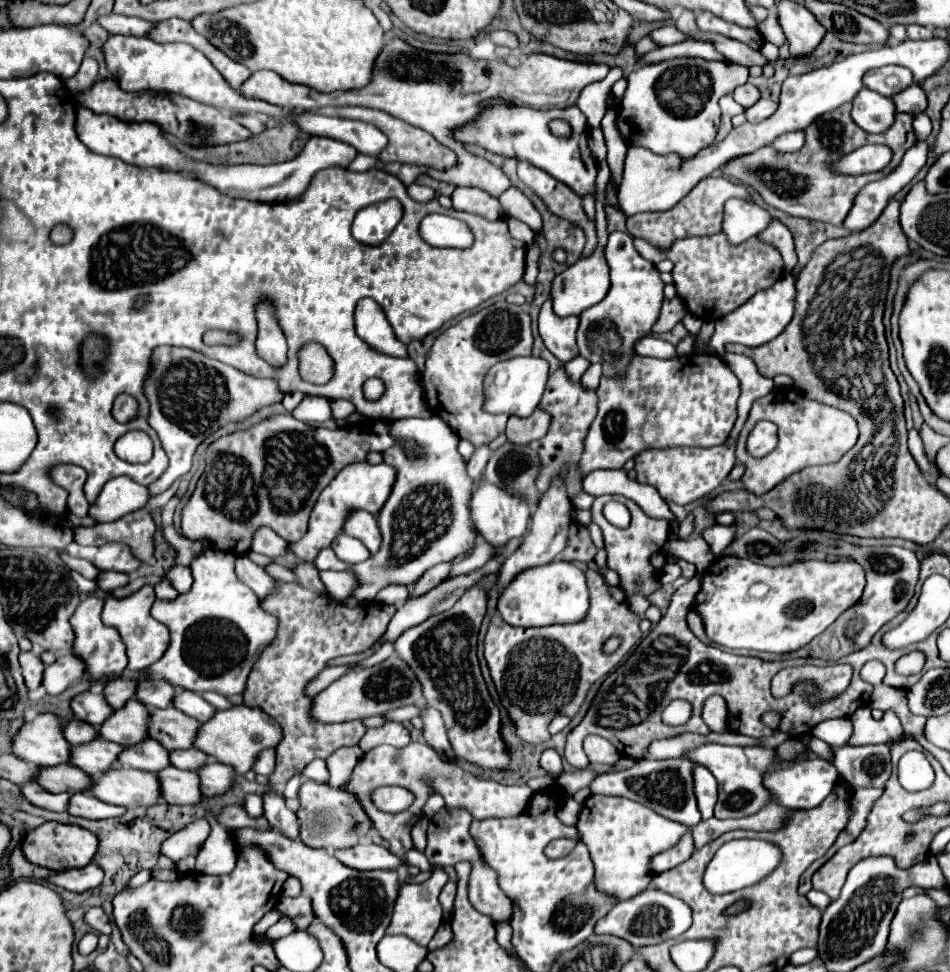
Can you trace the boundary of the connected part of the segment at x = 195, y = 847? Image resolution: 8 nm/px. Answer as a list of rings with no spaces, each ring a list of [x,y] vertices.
[[[204,818],[190,822],[188,826],[180,828],[178,834],[172,834],[160,848],[160,854],[178,862],[186,856],[196,856],[210,834],[210,824]]]

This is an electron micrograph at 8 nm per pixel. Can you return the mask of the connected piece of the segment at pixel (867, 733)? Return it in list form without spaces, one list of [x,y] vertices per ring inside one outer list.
[[[864,706],[862,710],[856,710],[858,716],[850,718],[854,724],[852,738],[848,740],[850,746],[856,744],[878,744],[878,742],[888,742],[896,740],[902,734],[900,720],[896,718],[894,712],[886,712],[882,720],[874,720],[870,716],[870,708]]]

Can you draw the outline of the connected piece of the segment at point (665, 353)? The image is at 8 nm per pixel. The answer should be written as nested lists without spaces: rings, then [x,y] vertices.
[[[644,336],[636,342],[634,352],[640,356],[652,356],[652,358],[672,358],[676,356],[676,348],[670,342],[664,342],[654,336]]]

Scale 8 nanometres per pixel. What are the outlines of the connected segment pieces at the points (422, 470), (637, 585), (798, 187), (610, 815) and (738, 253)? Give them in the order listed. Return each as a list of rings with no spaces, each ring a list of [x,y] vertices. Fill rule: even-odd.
[[[432,415],[429,418],[396,420],[392,424],[392,436],[400,440],[418,440],[424,446],[426,460],[406,460],[400,446],[392,446],[382,454],[384,462],[396,468],[396,482],[378,516],[380,534],[384,536],[380,550],[366,562],[352,566],[360,580],[360,586],[354,590],[354,598],[358,602],[372,602],[378,590],[394,582],[408,586],[428,568],[466,556],[476,546],[476,530],[468,510],[476,484],[468,478],[466,460],[456,450],[458,438],[452,428],[439,416]]]
[[[612,496],[596,498],[594,506],[590,508],[592,522],[598,524],[602,534],[604,534],[604,544],[606,544],[606,552],[608,552],[608,568],[612,568],[612,570],[616,570],[620,574],[620,580],[622,580],[620,586],[624,588],[626,596],[632,596],[632,594],[650,596],[658,588],[658,578],[656,578],[654,568],[648,562],[648,556],[654,554],[654,552],[660,552],[662,546],[666,544],[666,540],[668,540],[668,522],[666,520],[658,520],[658,518],[650,518],[634,502],[630,502],[626,498],[618,498],[632,514],[630,526],[626,530],[620,530],[620,528],[616,528],[612,524],[606,524],[606,518],[602,516],[602,510],[600,510],[606,502],[610,502],[610,498]]]
[[[844,104],[820,118],[816,118],[812,122],[812,126],[808,126],[806,130],[806,142],[798,152],[778,152],[772,146],[764,146],[752,154],[744,154],[740,158],[734,158],[732,162],[726,162],[722,166],[722,174],[736,178],[740,182],[744,182],[746,186],[752,186],[766,204],[790,214],[790,216],[798,216],[798,218],[806,218],[806,220],[818,220],[818,222],[828,222],[828,224],[842,224],[846,214],[850,212],[852,200],[858,194],[858,190],[872,182],[872,180],[880,180],[884,178],[892,168],[896,168],[906,152],[908,146],[914,146],[918,142],[912,122],[914,116],[912,114],[896,114],[894,124],[882,132],[882,134],[868,134],[864,130],[860,130],[860,126],[856,126],[856,122],[850,116],[852,106]],[[864,144],[884,144],[892,150],[892,162],[888,164],[888,168],[880,170],[880,172],[872,172],[872,174],[862,174],[862,176],[840,176],[828,170],[828,164],[852,150],[856,150],[858,146]]]
[[[596,794],[584,800],[576,828],[580,830],[580,838],[588,848],[594,864],[596,890],[600,890],[600,894],[608,894],[616,902],[622,902],[640,894],[640,890],[646,890],[652,880],[652,872],[648,872],[650,858],[662,850],[672,848],[680,836],[688,832],[686,826],[662,818],[644,804],[620,796]]]
[[[720,232],[710,238],[682,238],[670,250],[656,248],[642,238],[636,240],[634,245],[642,258],[653,264],[664,258],[674,262],[672,278],[676,294],[684,300],[688,312],[704,322],[716,322],[718,318],[724,318],[726,314],[742,306],[758,290],[772,286],[784,272],[780,252],[756,238],[750,238],[740,246],[730,246],[726,242],[726,236]]]

